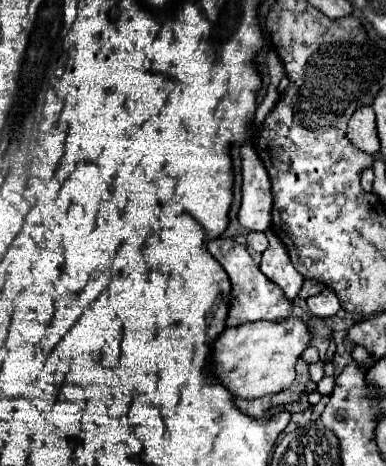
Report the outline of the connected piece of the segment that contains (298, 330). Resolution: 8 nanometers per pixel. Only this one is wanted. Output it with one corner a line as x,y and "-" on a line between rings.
300,318
284,322
252,322
226,328
214,346
214,376
234,394
242,398
260,398
278,394
292,386
296,378
296,362
310,346
310,330

